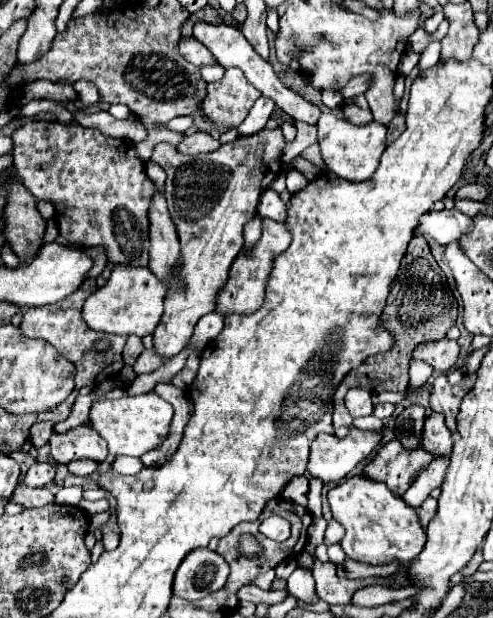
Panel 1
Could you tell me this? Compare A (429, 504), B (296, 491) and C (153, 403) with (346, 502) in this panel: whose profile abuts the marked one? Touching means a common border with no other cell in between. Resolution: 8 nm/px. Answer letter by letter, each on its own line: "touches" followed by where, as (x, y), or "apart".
A: touches (419, 519)
B: apart
C: apart

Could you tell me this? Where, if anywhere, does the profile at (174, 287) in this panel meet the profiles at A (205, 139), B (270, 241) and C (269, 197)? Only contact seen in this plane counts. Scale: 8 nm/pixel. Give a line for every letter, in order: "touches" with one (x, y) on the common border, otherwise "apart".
A: touches (198, 153)
B: touches (227, 278)
C: touches (259, 200)

